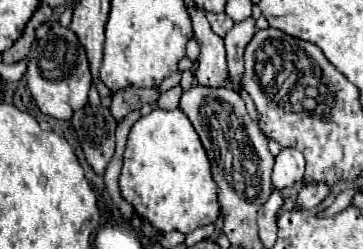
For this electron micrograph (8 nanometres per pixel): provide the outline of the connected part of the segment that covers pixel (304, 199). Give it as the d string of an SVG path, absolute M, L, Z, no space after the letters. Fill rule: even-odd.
M325 184L305 186L297 196L297 208L299 210L313 210L315 206L319 206L321 200L325 200L327 194L329 194L329 186L325 186Z

